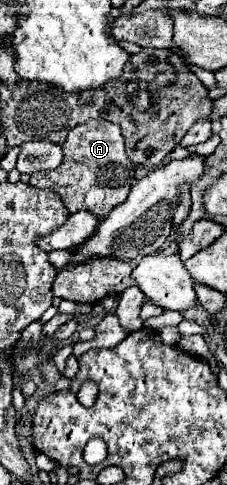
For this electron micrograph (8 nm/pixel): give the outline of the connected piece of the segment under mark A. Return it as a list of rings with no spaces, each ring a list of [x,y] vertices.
[[[92,119],[88,123],[76,125],[62,143],[62,153],[64,159],[58,169],[32,173],[28,183],[32,187],[56,191],[68,213],[90,211],[96,217],[106,217],[118,203],[128,197],[134,181],[134,165],[124,151],[120,127],[104,119]]]

